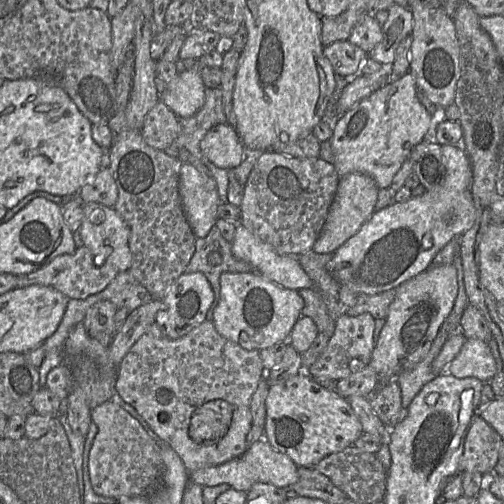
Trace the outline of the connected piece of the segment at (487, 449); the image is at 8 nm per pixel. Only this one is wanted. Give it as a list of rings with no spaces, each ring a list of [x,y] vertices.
[[[474,415],[465,437],[458,472],[494,473],[502,437],[481,416]]]

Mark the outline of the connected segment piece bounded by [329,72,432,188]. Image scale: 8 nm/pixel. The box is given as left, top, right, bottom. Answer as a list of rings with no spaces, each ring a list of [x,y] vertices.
[[[408,72],[399,79],[361,99],[343,113],[334,126],[330,141],[334,167],[339,177],[363,173],[374,179],[379,188],[388,188],[412,149],[428,131],[431,116],[417,97],[415,76]]]

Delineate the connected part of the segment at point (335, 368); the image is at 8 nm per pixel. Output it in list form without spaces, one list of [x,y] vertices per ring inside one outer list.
[[[369,313],[358,316],[341,315],[335,320],[335,330],[327,346],[305,372],[312,378],[328,378],[334,381],[345,379],[351,374],[360,372],[369,364],[371,359],[375,346],[374,328],[375,319]]]

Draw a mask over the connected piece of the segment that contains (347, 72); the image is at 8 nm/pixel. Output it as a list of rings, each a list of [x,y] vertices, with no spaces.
[[[348,40],[336,41],[323,48],[324,56],[330,61],[334,73],[343,77],[353,75],[368,58],[368,53]]]

